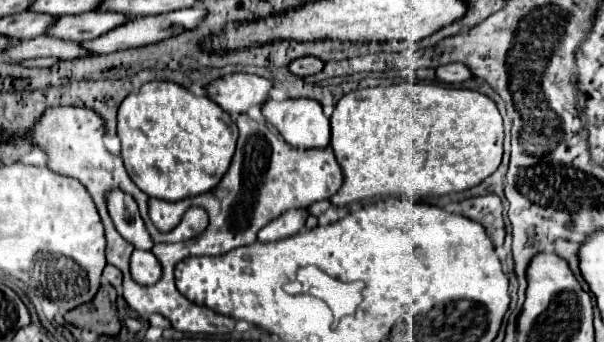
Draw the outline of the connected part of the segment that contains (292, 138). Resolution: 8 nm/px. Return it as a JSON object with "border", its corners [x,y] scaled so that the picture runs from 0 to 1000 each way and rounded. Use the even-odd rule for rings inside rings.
{"border":[[[444,289],[434,307],[434,330],[444,360],[450,360],[470,412],[490,436],[536,436],[546,424],[546,354],[533,330],[533,307],[517,289],[474,289],[454,295]]]}

